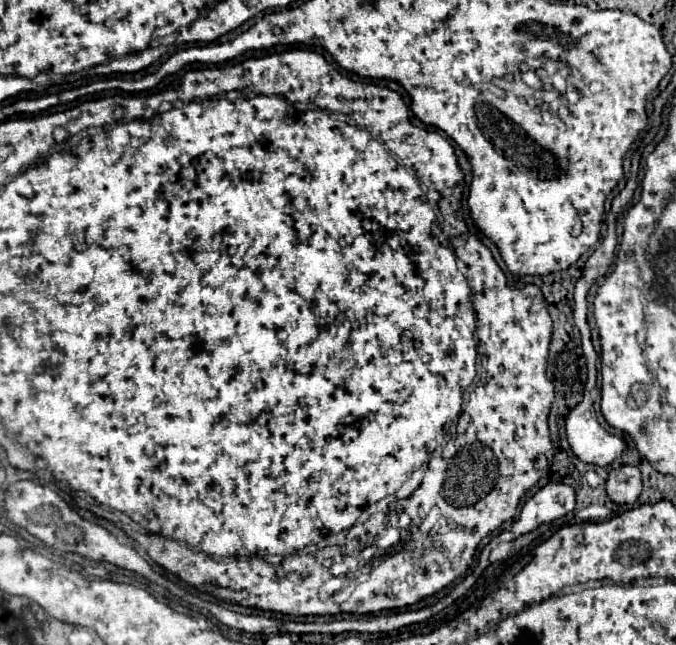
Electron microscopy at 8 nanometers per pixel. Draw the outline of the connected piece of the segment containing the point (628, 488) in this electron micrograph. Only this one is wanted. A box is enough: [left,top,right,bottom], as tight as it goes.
[607,465,641,505]

